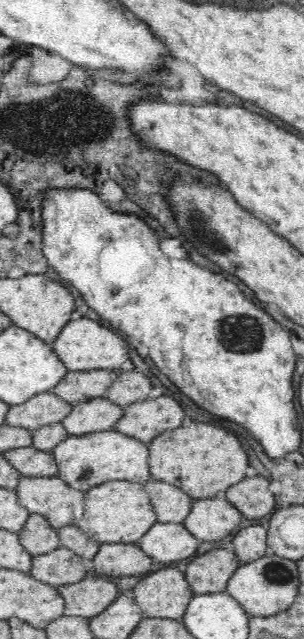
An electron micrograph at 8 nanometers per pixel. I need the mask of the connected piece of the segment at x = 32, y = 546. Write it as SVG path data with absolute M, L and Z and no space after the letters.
M29 514L26 524L18 532L18 538L24 549L32 556L48 554L61 547L58 530L41 514Z

